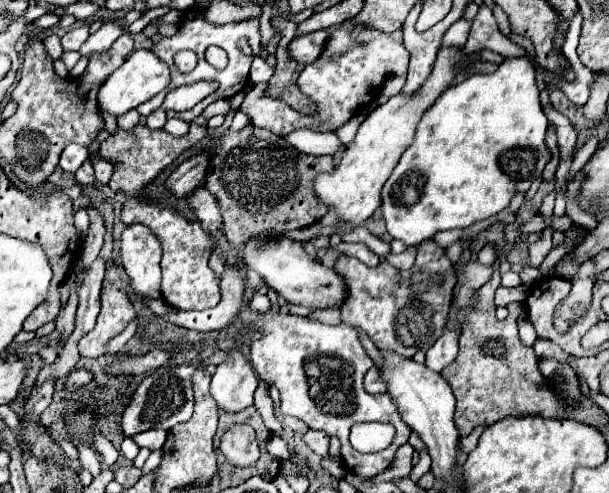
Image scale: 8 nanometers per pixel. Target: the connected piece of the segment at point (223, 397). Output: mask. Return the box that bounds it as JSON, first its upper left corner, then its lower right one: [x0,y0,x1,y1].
[210,350,258,412]

